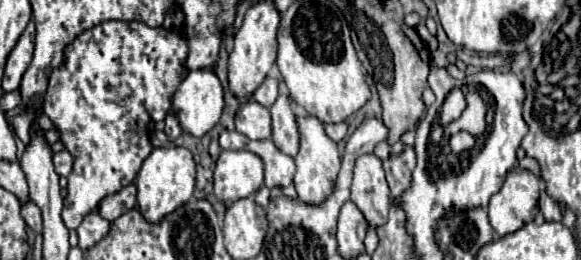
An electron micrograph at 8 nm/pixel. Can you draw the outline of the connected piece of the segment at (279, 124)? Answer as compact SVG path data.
M280 94L274 106L270 108L272 114L272 142L276 148L288 156L296 156L298 152L298 128L296 128L296 116L292 112L292 102L286 94Z

